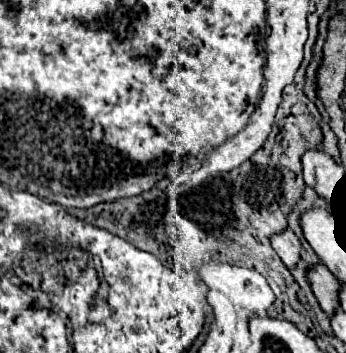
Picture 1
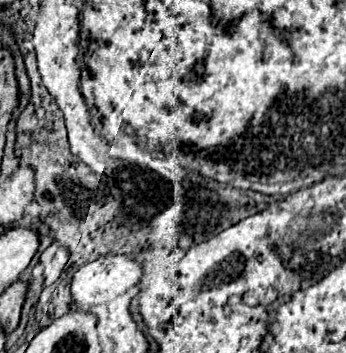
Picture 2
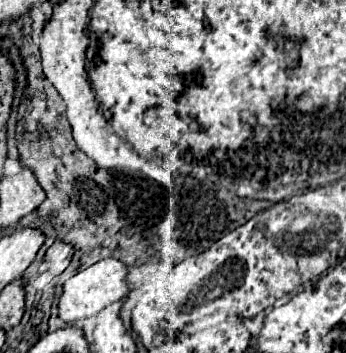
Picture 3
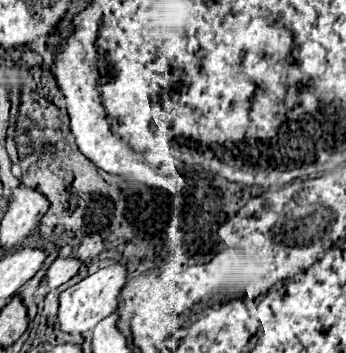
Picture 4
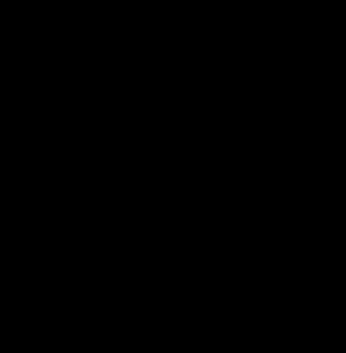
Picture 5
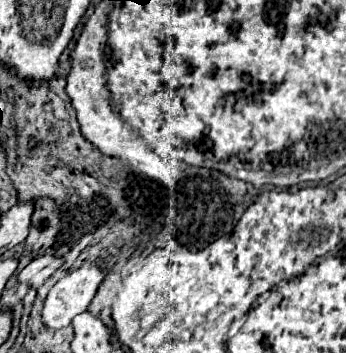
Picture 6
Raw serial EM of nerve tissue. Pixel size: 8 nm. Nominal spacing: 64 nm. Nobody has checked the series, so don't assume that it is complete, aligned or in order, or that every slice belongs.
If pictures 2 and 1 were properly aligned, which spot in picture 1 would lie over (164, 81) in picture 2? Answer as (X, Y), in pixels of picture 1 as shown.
(185, 90)

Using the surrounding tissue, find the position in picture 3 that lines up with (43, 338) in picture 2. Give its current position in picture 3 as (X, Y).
(39, 347)

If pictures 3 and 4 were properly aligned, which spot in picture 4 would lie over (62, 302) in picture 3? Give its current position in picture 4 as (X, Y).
(67, 312)

